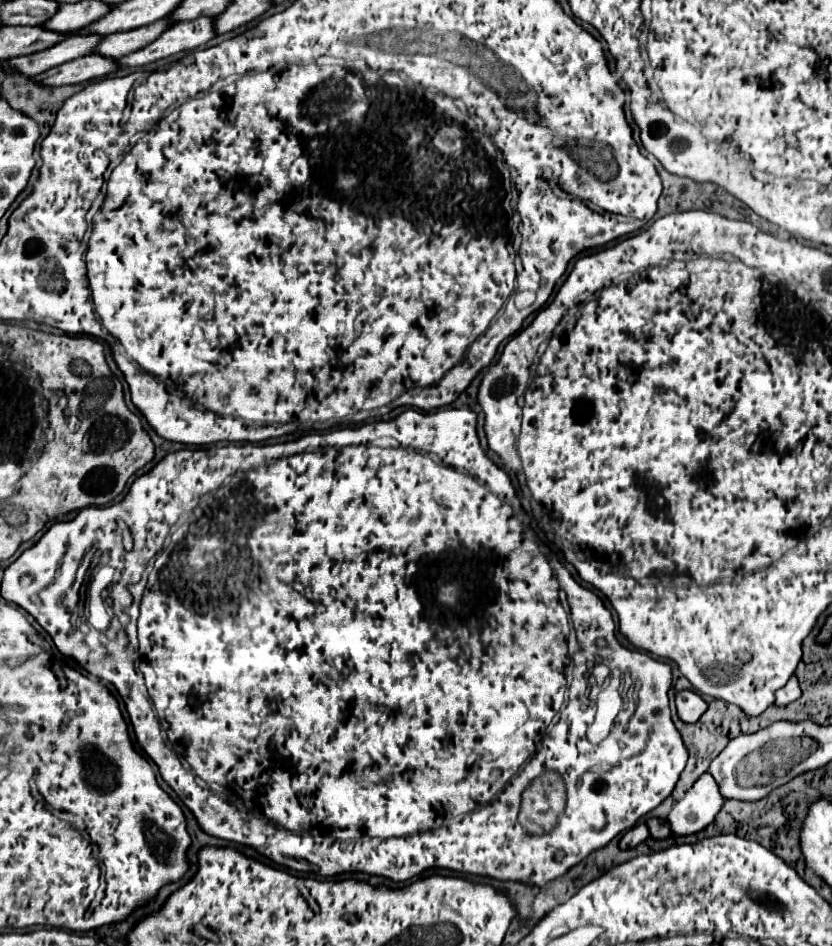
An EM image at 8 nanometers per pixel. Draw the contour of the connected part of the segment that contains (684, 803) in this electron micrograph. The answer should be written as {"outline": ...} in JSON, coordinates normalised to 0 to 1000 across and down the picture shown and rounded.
{"outline":[[[846,817],[803,859],[800,868],[808,883],[822,885],[844,878],[858,868],[868,851],[870,845],[865,842],[865,836],[861,836],[861,826],[856,826],[853,817]]]}

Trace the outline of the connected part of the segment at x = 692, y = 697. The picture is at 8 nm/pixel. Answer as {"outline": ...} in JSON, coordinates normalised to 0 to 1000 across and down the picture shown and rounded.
{"outline":[[[817,730],[813,735],[813,749],[815,749],[815,758],[822,762],[822,764],[837,764],[844,754],[849,752],[849,741],[834,733],[834,730]]]}

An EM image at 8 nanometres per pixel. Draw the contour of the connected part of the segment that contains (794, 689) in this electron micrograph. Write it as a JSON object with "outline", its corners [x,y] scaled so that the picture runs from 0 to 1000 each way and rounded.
{"outline":[[[952,716],[940,728],[933,730],[933,745],[935,745],[935,747],[950,745],[950,743],[954,743],[959,737],[962,737],[962,726],[959,726],[957,716]]]}

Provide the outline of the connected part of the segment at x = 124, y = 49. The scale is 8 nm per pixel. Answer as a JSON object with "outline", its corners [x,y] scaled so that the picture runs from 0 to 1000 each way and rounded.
{"outline":[[[192,20],[192,22],[185,22],[183,26],[175,26],[175,29],[168,29],[168,31],[159,31],[159,33],[123,39],[123,43],[113,50],[113,56],[123,58],[123,60],[132,60],[132,62],[149,60],[149,58],[183,45],[202,29],[204,29],[202,20]]]}

